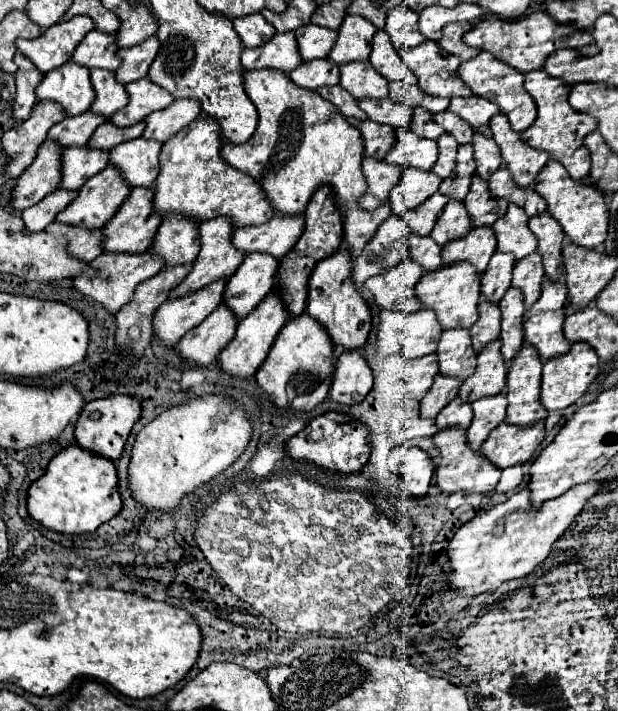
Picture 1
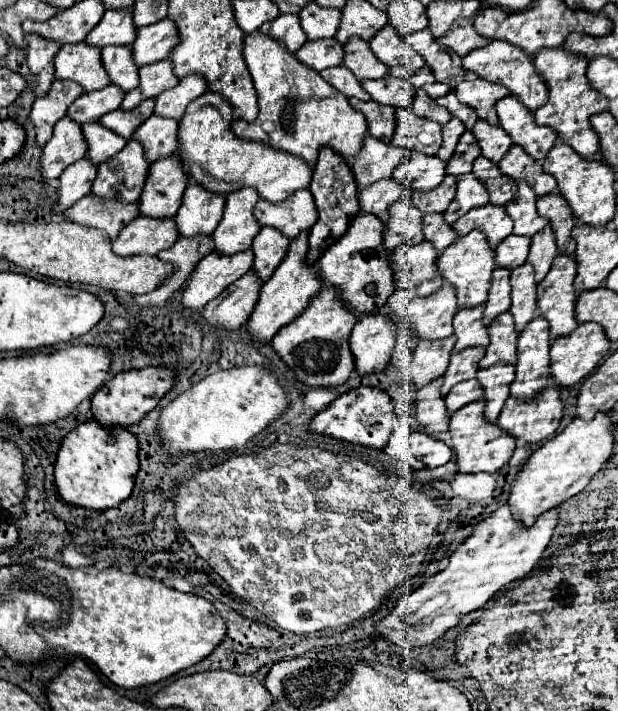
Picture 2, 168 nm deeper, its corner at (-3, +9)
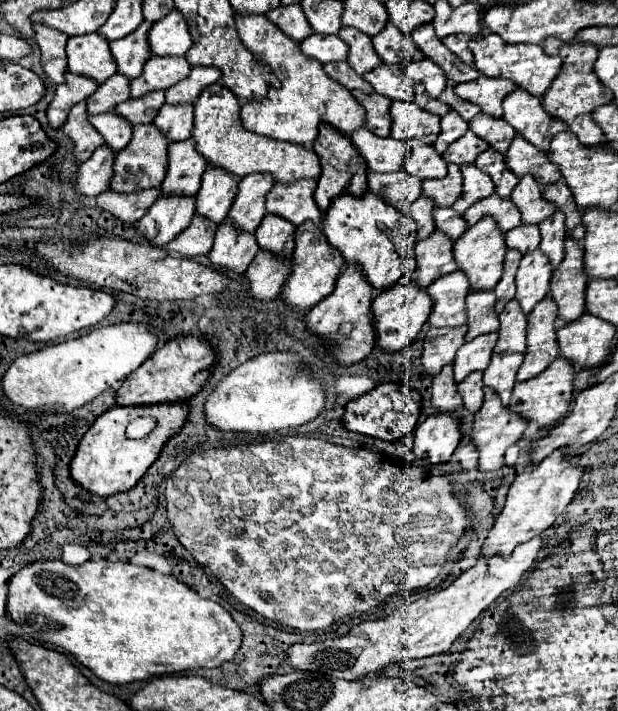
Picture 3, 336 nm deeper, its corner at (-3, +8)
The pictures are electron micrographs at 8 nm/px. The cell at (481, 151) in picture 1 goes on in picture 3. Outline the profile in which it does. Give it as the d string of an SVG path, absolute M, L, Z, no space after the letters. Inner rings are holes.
M479 112L475 118L469 120L469 128L479 138L487 140L499 152L507 152L513 136L515 136L515 128L511 124L507 124L503 118L493 118L483 112Z

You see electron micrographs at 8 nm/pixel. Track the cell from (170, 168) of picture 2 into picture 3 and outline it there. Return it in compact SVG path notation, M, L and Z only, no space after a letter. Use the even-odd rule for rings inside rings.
M191 138L183 142L171 142L169 146L169 168L163 180L163 194L197 194L201 176L207 170L201 154L195 154Z

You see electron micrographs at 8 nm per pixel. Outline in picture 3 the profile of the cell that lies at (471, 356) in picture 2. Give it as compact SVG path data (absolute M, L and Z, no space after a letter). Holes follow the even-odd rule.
M497 332L465 342L455 356L455 382L461 382L467 374L475 370L485 370L489 366L495 342L497 342Z

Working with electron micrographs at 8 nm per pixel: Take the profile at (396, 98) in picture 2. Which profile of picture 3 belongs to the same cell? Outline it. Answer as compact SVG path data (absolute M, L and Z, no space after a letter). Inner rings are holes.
M381 64L363 74L363 78L375 88L377 94L383 94L391 100L415 100L413 80L403 74L401 64Z

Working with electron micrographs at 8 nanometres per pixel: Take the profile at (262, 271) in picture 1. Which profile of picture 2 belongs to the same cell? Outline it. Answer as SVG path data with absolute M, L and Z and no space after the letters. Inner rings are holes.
M263 227L259 235L253 239L253 273L259 277L261 283L269 281L273 271L279 267L279 263L285 259L285 253L289 249L289 239L283 237L273 227Z

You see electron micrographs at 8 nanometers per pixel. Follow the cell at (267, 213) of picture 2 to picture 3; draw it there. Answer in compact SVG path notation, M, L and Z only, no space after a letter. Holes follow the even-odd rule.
M299 180L291 186L281 186L279 182L273 184L271 192L267 194L267 212L279 214L291 224L299 226L305 220L321 224L321 210L315 206L315 186L317 180Z

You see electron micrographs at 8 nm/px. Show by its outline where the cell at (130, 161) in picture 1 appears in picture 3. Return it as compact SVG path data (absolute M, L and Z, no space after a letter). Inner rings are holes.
M163 104L159 114L153 122L165 136L173 142L191 138L191 126L193 126L193 104L185 106L171 106Z

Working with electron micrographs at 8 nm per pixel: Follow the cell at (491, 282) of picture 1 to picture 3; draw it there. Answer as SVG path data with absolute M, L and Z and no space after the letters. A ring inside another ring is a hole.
M521 224L505 234L505 242L509 248L517 248L523 254L533 252L535 248L539 248L539 242L541 242L539 226L523 226Z

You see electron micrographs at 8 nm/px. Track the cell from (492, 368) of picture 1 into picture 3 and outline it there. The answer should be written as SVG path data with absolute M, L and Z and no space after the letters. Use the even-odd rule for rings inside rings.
M517 298L507 302L505 310L499 314L499 342L495 352L525 352L527 346L527 316L519 310Z

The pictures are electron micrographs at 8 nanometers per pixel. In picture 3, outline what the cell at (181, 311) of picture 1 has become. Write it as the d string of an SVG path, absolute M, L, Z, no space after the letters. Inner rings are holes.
M225 218L217 228L215 244L209 252L209 260L229 270L245 272L257 252L259 246L255 236L243 234L243 230L235 230L235 224L229 218Z

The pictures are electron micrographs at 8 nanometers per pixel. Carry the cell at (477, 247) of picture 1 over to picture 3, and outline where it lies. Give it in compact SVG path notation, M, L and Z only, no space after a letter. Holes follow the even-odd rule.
M491 194L491 196L475 202L463 216L467 218L469 226L477 224L483 216L493 216L503 232L521 224L521 214L519 214L519 208L515 206L515 202L511 202L509 198L499 198L497 194Z

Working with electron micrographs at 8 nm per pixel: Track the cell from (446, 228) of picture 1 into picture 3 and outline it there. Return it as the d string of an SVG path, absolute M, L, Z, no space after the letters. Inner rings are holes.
M475 164L461 166L461 172L463 172L463 194L453 204L455 212L459 212L459 214L463 214L477 200L487 198L495 192L495 184L493 184L491 176L483 170L479 170Z

